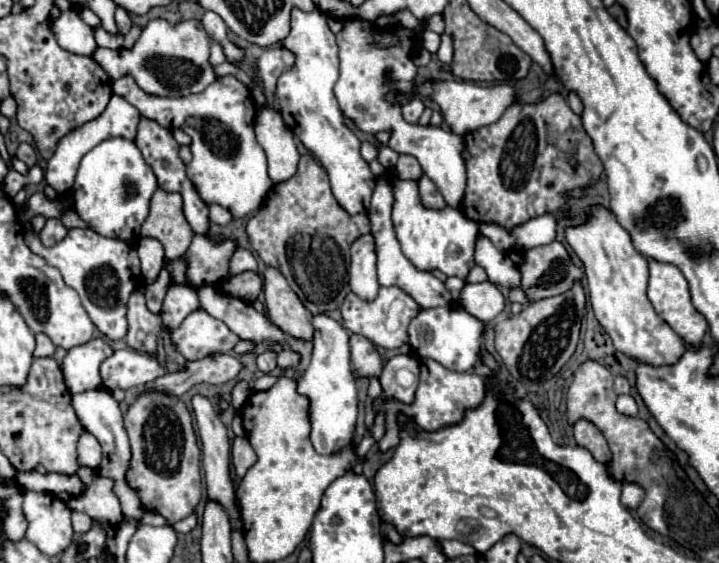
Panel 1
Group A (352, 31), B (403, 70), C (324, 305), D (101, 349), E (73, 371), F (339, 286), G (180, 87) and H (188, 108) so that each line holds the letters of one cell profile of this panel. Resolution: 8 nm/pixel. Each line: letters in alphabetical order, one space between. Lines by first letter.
A B
C F
D E
G
H

